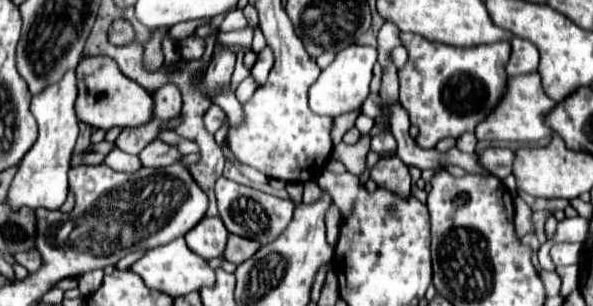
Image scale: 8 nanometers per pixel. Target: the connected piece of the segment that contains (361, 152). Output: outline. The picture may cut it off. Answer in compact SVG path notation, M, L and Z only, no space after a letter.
M363 135L355 145L345 145L345 143L339 143L335 149L333 149L333 159L341 161L349 173L361 177L363 171L367 169L367 153L369 153L369 143L371 143L371 137L369 135Z

